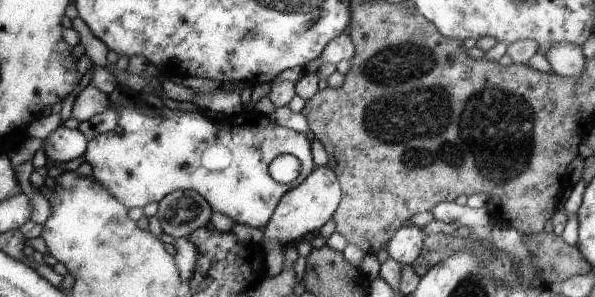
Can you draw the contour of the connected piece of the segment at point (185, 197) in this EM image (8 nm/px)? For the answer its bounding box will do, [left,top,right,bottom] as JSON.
[156,190,212,238]

